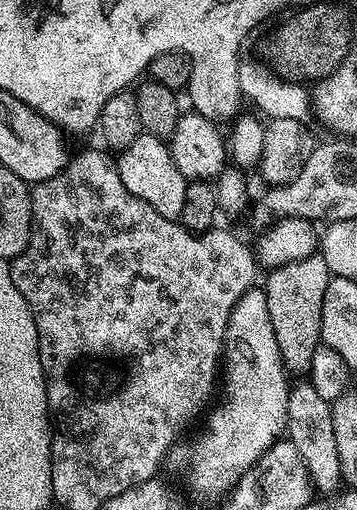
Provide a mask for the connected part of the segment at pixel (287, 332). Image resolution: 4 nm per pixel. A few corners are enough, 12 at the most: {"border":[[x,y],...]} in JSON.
{"border":[[316,253],[266,274],[269,321],[292,372],[310,372],[332,273]]}

